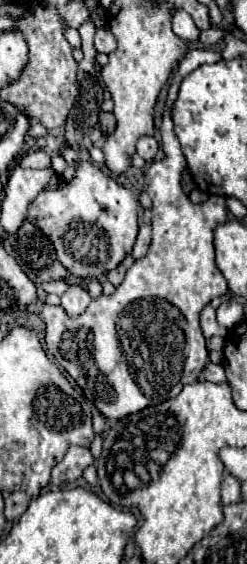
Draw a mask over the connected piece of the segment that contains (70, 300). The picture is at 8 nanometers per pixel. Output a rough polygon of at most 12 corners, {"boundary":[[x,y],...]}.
{"boundary":[[73,286],[61,296],[69,318],[81,316],[91,298],[87,290]]}

